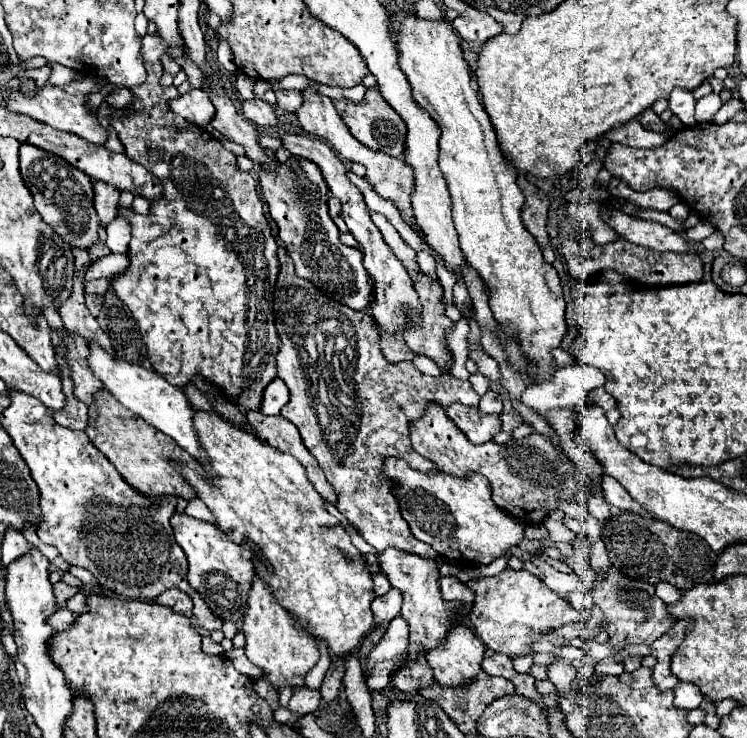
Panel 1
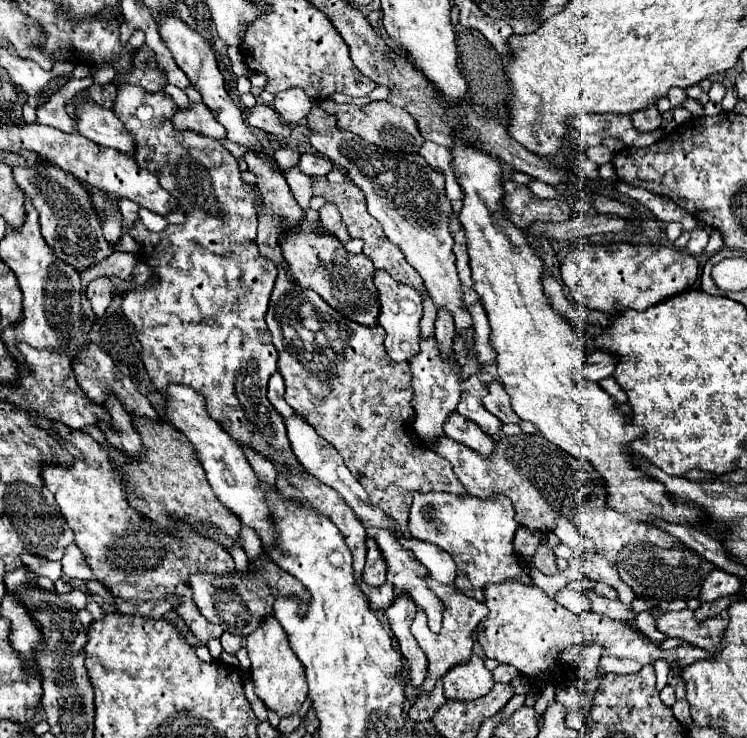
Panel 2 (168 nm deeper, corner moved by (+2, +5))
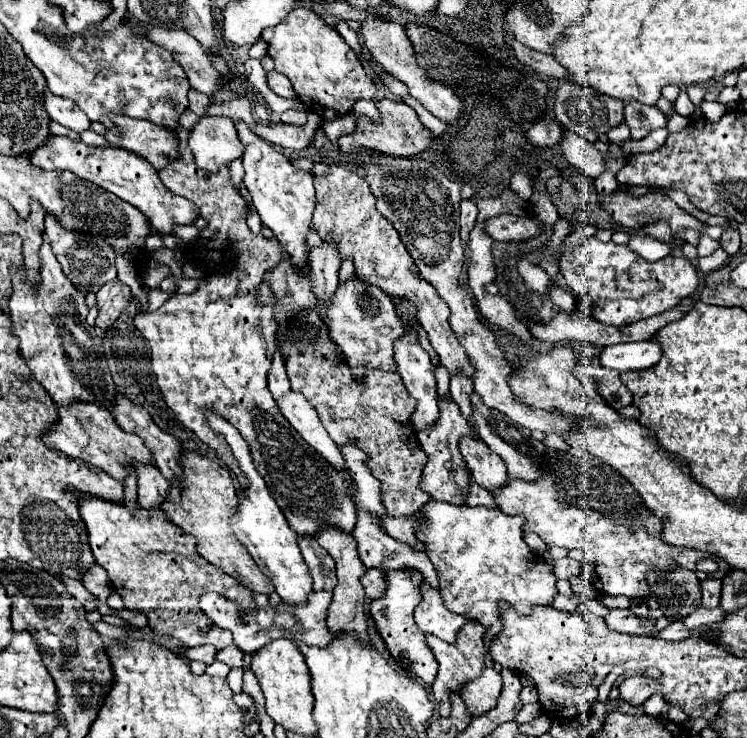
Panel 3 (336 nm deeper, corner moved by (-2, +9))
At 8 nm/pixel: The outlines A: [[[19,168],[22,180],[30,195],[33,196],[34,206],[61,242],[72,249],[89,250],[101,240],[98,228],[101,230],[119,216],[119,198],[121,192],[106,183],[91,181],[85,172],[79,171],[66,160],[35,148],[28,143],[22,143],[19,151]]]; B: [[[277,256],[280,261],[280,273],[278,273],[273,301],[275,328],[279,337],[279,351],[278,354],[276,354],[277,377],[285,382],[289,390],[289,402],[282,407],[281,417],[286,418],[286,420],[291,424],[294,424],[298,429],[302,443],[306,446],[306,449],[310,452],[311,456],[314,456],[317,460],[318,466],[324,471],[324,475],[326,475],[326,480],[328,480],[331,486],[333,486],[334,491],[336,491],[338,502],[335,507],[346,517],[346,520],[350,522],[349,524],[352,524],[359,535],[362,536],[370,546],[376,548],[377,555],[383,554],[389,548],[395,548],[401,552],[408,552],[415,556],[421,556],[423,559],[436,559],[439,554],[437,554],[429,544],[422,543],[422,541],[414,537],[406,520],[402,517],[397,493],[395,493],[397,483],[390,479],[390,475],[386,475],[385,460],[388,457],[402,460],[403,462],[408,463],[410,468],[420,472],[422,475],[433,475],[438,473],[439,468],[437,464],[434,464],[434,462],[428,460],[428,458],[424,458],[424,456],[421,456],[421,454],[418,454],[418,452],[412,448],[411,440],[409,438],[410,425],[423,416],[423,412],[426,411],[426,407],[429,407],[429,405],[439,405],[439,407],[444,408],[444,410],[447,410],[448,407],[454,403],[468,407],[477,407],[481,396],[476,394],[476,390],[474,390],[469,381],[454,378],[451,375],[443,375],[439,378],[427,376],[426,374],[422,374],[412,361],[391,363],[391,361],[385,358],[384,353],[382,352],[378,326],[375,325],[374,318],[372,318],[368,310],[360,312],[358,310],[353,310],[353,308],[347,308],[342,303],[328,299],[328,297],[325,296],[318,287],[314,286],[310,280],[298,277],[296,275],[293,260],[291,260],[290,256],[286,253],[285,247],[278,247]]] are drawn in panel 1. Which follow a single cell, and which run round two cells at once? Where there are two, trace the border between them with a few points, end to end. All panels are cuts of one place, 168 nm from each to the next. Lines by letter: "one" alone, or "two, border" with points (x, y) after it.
A: two, border (92, 182), (93, 207), (102, 227)
B: one

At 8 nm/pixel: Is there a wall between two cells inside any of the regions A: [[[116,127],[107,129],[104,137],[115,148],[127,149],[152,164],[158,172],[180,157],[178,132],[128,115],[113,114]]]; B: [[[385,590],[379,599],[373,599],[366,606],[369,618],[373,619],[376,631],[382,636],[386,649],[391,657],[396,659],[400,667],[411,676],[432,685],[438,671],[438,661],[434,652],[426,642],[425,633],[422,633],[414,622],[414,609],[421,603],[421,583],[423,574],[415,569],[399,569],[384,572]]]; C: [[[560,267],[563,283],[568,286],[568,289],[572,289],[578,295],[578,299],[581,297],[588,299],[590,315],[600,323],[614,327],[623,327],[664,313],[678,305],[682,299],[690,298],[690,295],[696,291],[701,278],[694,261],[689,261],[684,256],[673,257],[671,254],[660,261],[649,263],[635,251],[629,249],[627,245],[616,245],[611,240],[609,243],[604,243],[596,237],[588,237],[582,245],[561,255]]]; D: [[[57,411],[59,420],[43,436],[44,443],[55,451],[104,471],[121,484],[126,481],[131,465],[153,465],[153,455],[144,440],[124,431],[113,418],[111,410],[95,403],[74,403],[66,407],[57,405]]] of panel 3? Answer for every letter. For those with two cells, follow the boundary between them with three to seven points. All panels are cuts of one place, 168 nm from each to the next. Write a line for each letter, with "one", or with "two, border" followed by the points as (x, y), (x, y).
A: one
B: one
C: one
D: one

